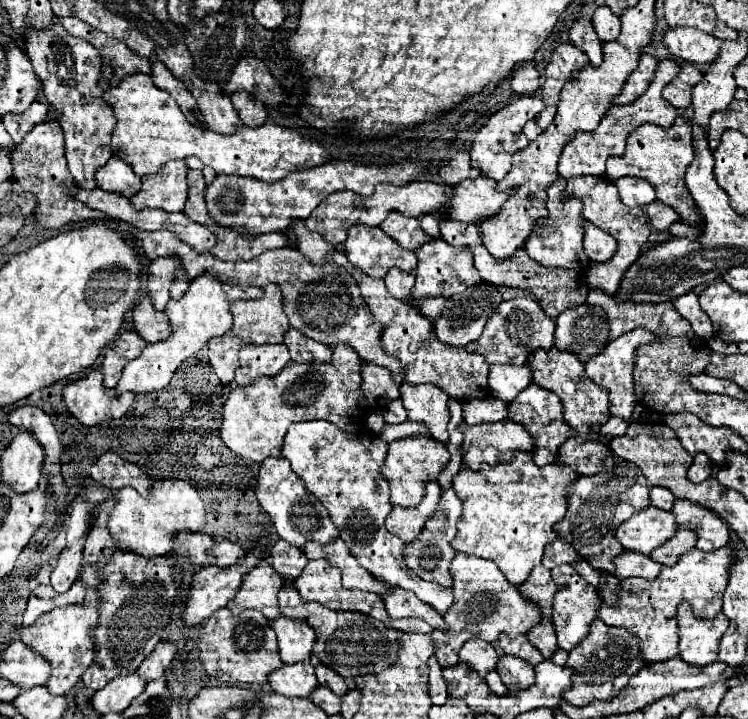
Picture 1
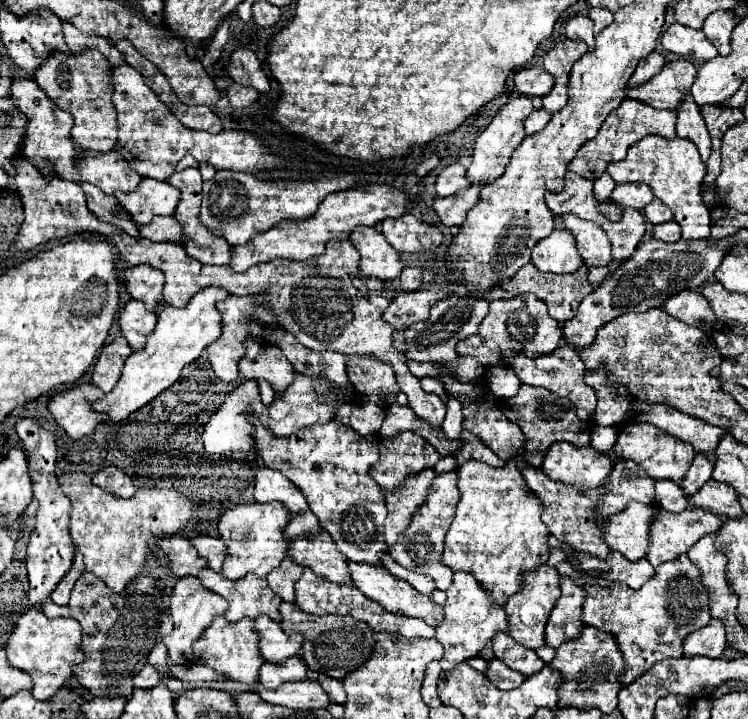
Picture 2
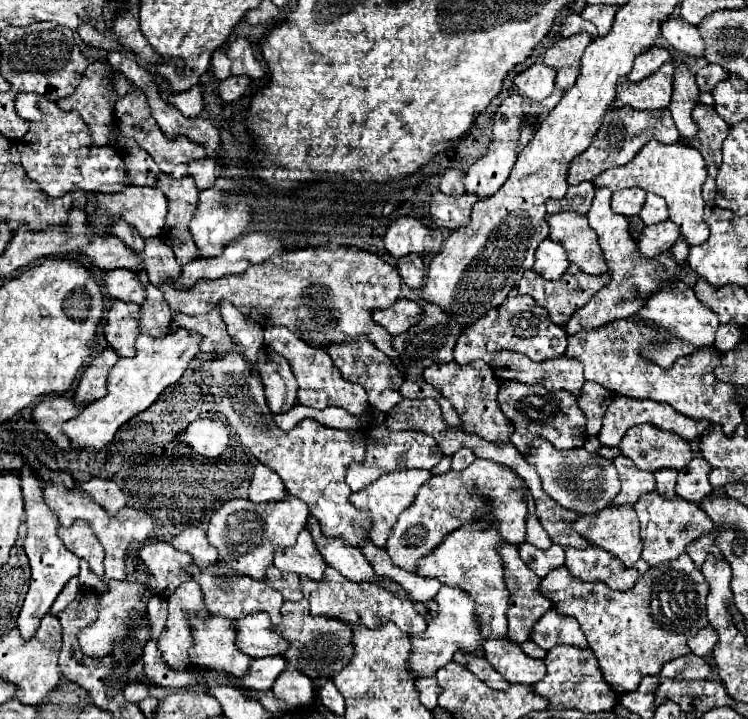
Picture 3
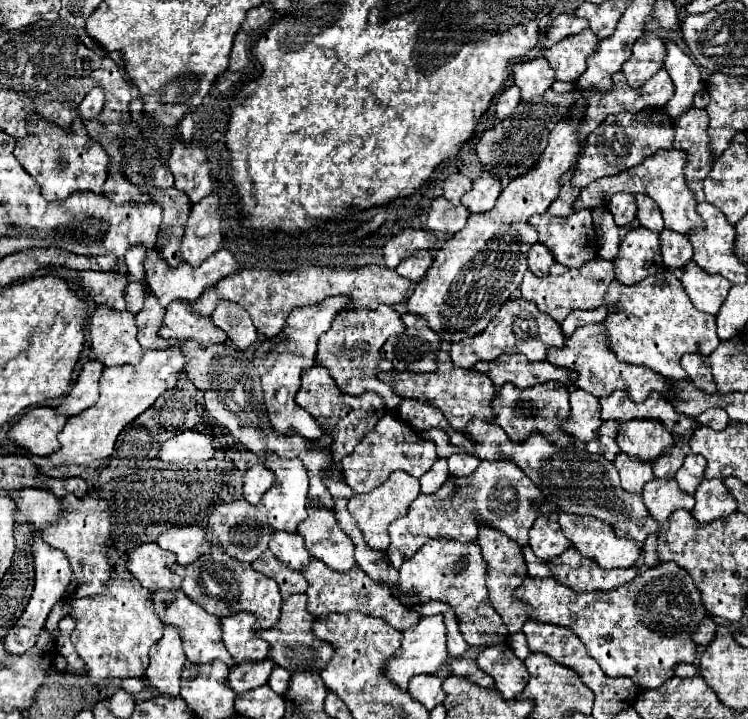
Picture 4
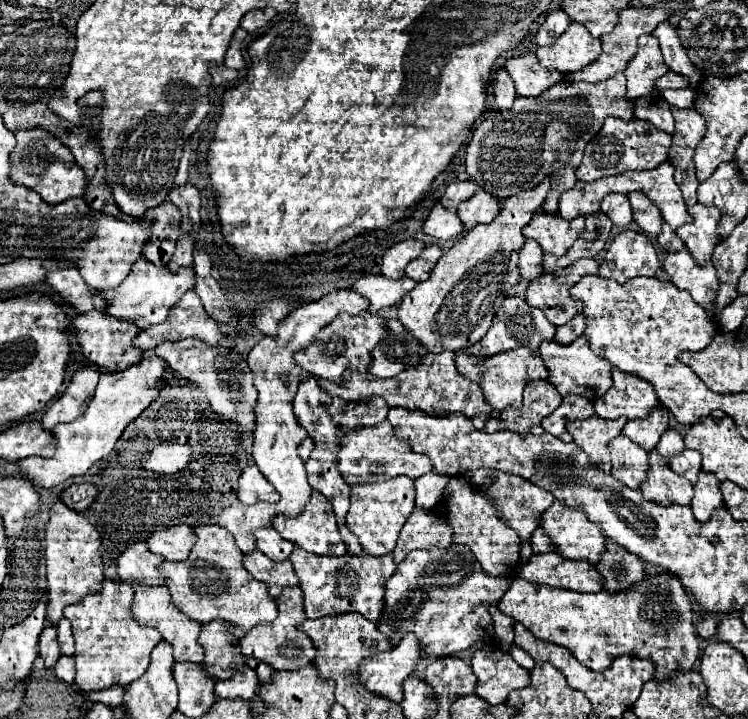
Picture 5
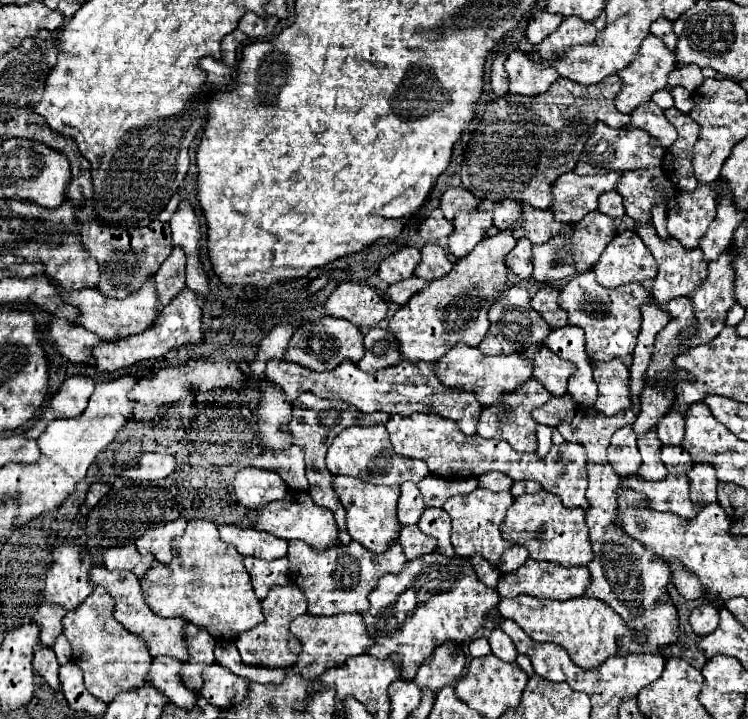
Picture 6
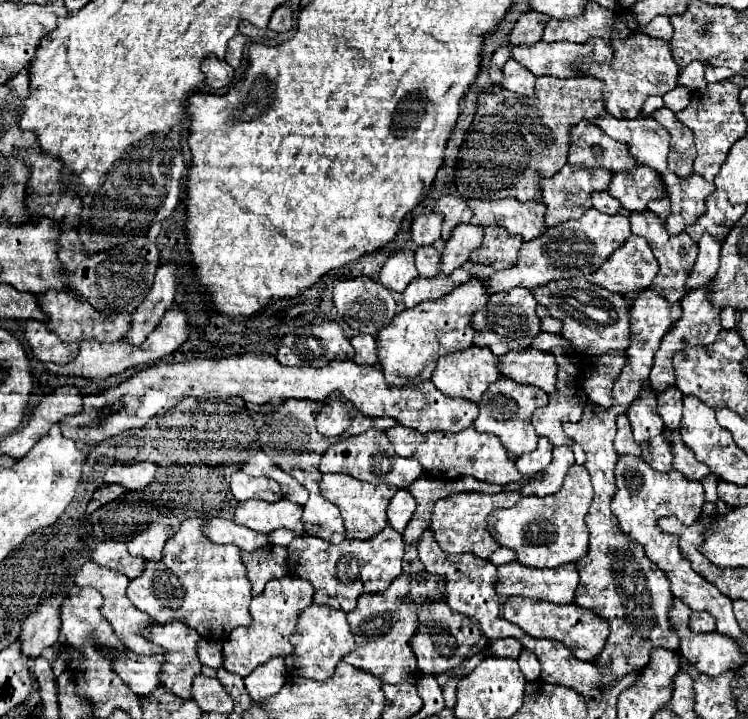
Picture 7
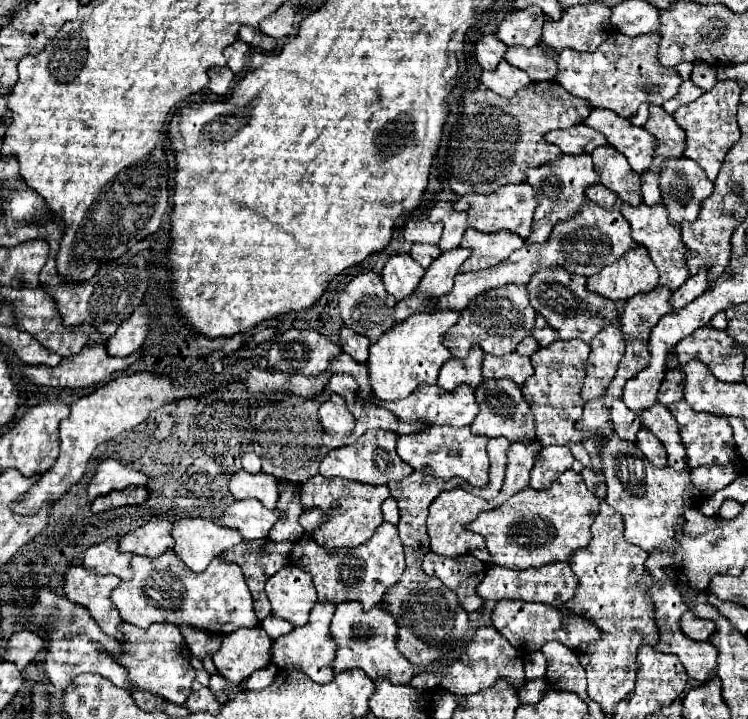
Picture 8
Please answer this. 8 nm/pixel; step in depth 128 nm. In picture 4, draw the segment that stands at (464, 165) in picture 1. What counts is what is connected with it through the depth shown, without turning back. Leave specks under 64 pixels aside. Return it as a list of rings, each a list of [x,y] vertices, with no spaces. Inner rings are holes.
[[[452,174],[444,182],[444,198],[452,204],[460,204],[460,198],[472,188],[472,180],[462,174]]]

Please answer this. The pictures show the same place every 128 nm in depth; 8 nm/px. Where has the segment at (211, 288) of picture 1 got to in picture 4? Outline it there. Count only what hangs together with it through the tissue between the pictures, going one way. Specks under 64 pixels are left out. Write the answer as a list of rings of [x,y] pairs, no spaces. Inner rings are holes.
[[[178,346],[168,350],[146,350],[144,358],[136,366],[112,366],[104,368],[100,376],[100,398],[98,402],[78,416],[68,418],[64,430],[58,434],[60,450],[48,460],[52,466],[84,466],[98,458],[110,458],[118,434],[144,410],[148,410],[160,394],[176,386],[178,374],[184,368],[184,354]]]

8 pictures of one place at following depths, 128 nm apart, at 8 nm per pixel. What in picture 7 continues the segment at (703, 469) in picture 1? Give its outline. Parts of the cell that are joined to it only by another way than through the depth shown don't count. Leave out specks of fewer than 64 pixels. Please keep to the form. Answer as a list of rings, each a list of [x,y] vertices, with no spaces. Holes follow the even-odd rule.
[[[662,434],[660,436],[654,436],[652,440],[646,440],[642,444],[642,458],[646,460],[646,464],[650,464],[658,472],[672,470],[670,444],[666,442],[666,438]]]

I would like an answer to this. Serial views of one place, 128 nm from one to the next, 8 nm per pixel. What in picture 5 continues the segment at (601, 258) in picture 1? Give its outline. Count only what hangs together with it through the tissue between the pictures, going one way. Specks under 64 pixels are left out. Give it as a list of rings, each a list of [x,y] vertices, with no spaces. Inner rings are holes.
[[[542,210],[534,212],[530,224],[522,230],[526,238],[536,240],[544,252],[562,256],[584,230],[584,216],[574,220],[564,220],[558,214],[546,214]]]

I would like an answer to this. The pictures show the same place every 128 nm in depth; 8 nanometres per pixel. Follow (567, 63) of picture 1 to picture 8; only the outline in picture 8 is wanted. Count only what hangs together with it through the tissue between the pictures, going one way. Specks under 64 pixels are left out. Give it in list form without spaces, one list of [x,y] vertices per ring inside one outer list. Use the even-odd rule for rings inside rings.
[[[582,4],[572,6],[564,10],[564,18],[558,22],[544,22],[544,34],[542,40],[560,52],[562,48],[574,48],[578,52],[594,52],[606,38],[610,36],[610,8],[604,8],[604,4]]]

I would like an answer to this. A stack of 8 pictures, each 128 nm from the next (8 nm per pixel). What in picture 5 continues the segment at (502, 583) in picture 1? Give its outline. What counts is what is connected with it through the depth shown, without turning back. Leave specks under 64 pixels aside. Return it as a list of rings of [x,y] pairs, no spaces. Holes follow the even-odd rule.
[[[406,634],[396,648],[362,660],[358,668],[358,682],[372,694],[400,702],[402,682],[414,672],[420,660],[418,640],[412,634]]]

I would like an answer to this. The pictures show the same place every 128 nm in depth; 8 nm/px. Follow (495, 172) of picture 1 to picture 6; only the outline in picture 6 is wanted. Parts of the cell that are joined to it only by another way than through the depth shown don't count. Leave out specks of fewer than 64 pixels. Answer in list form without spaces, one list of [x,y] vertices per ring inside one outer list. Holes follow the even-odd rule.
[[[498,54],[494,58],[494,64],[492,64],[492,90],[496,96],[506,96],[508,94],[508,76],[506,76],[506,70],[504,70],[504,62],[506,62],[506,54]],[[460,212],[454,220],[454,232],[448,236],[448,250],[454,258],[464,258],[492,228],[490,212]]]

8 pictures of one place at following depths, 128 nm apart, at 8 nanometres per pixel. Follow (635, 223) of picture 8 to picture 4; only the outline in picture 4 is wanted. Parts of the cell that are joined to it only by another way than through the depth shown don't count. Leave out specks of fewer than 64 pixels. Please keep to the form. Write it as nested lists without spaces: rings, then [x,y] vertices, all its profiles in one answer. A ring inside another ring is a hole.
[[[690,260],[684,268],[682,268],[682,278],[680,278],[686,294],[690,296],[690,302],[706,314],[716,316],[722,302],[726,300],[728,290],[732,288],[730,280],[724,280],[722,276],[712,276],[706,274],[702,268],[698,268],[698,264],[694,264],[694,260]]]

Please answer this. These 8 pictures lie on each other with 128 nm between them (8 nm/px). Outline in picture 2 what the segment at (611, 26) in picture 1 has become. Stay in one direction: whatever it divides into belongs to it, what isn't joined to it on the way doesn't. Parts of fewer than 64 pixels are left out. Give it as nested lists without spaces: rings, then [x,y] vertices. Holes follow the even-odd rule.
[[[590,8],[588,16],[594,22],[594,32],[596,34],[602,32],[606,26],[610,26],[612,20],[614,20],[614,16],[612,16],[612,12],[608,8]]]

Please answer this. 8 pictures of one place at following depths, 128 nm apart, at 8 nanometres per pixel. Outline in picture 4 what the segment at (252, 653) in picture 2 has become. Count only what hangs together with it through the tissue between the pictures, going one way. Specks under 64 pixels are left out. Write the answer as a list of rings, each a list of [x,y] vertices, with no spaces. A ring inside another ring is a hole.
[[[172,588],[168,592],[150,592],[150,600],[152,600],[154,612],[162,620],[162,624],[166,624],[166,626],[170,624],[170,626],[178,628],[182,646],[184,646],[184,654],[190,662],[202,664],[202,662],[222,660],[224,664],[234,666],[234,660],[228,656],[228,652],[220,640],[220,620],[216,616],[208,614],[204,608],[194,604],[188,596],[184,596],[184,592],[180,588]]]

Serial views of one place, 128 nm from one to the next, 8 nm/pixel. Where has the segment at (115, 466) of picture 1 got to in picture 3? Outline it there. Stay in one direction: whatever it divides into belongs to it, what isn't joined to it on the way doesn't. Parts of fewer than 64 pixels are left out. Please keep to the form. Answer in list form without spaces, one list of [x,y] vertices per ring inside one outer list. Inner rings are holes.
[[[92,478],[88,482],[82,482],[80,486],[82,486],[82,492],[92,496],[92,500],[96,500],[96,504],[100,504],[110,516],[116,516],[116,512],[126,504],[124,492],[112,480]]]

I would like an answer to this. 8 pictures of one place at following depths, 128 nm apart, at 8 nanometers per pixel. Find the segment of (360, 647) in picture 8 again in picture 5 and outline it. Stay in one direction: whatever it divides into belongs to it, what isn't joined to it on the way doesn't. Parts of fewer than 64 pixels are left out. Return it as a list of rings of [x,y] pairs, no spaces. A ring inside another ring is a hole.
[[[450,544],[448,548],[428,548],[428,550],[414,550],[406,556],[404,562],[398,564],[398,570],[394,576],[386,582],[386,594],[384,594],[384,616],[376,622],[380,632],[392,640],[392,646],[398,644],[408,632],[414,632],[420,640],[420,646],[424,646],[424,658],[440,658],[450,656],[454,652],[466,650],[474,644],[492,644],[496,640],[492,616],[488,612],[488,606],[498,604],[498,600],[504,596],[504,592],[510,588],[512,580],[498,580],[488,578],[488,574],[482,570],[470,548],[460,544]]]

